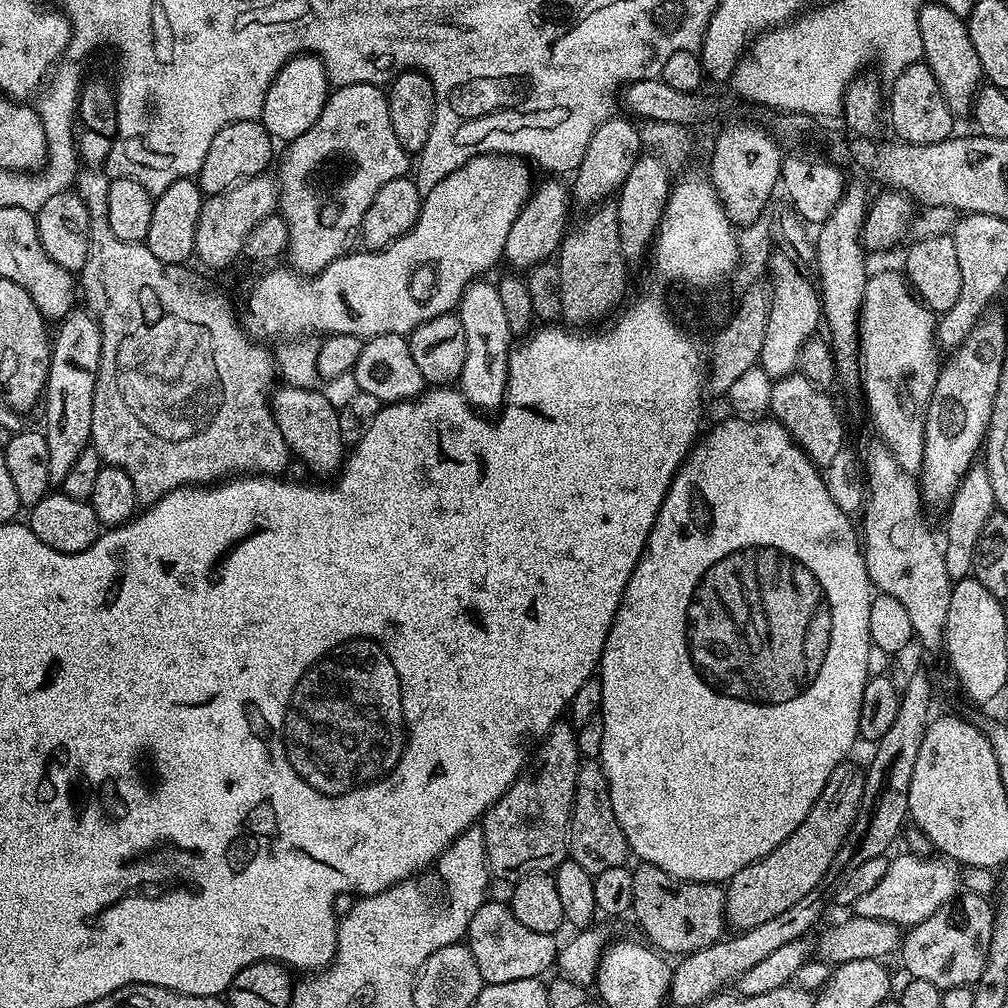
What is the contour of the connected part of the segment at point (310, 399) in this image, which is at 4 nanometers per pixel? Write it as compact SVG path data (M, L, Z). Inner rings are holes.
M277 387L271 393L272 416L289 453L296 456L312 472L320 476L339 473L345 459L344 432L340 429L341 413L330 404L326 396L312 388Z

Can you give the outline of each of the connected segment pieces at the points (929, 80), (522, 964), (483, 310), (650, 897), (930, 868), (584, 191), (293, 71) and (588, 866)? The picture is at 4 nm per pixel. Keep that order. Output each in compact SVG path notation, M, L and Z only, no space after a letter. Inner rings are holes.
M917 62L906 66L892 83L892 93L886 96L886 116L892 119L892 128L905 144L933 144L953 135L954 117L946 106L942 90L927 64Z
M484 903L470 918L470 926L466 943L474 954L474 962L478 962L478 970L485 984L501 984L502 982L518 982L543 977L548 967L558 960L558 944L546 934L538 934L538 930L529 930L522 926L518 918L514 918L511 907L507 903Z
M488 278L473 280L460 295L458 315L466 334L466 362L462 362L459 391L473 408L488 414L495 413L504 403L504 392L508 389L508 354L514 347L499 287L491 284Z
M641 863L632 873L634 902L631 915L636 916L642 931L648 935L647 943L661 953L687 954L699 948L709 948L725 935L725 889L716 882L677 880L653 864Z
M915 854L903 855L889 863L886 878L882 878L882 882L874 886L874 890L869 890L866 894L862 894L862 898L856 900L855 915L911 926L921 924L923 920L933 916L939 908L944 907L957 895L958 872L956 876L957 869L951 863L940 858L932 860L933 858Z
M616 119L605 120L595 128L594 138L590 138L590 146L574 173L576 181L570 184L570 196L575 203L577 200L580 204L596 206L605 198L615 197L626 182L630 170L634 170L634 162L642 155L640 132L631 124L633 121Z
M311 54L295 56L286 62L286 66L282 66L282 70L278 70L266 94L260 120L269 136L277 141L291 142L302 134L306 134L306 130L310 130L310 126L318 122L318 114L322 114L329 95L328 72L324 69L324 63L320 61L320 58Z
M596 762L581 763L576 775L570 825L570 859L578 862L582 870L593 874L614 866L625 866L630 860L628 839L614 814L608 779L604 777L604 769Z

